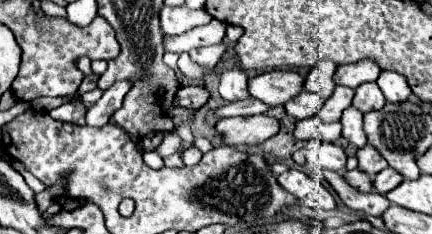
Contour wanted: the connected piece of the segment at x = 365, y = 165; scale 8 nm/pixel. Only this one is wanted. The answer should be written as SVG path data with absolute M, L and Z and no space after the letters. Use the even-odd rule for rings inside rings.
M363 146L359 152L357 152L357 160L359 160L359 170L369 174L369 176L375 176L377 172L381 172L383 168L387 168L387 162L383 160L383 156L371 146Z

